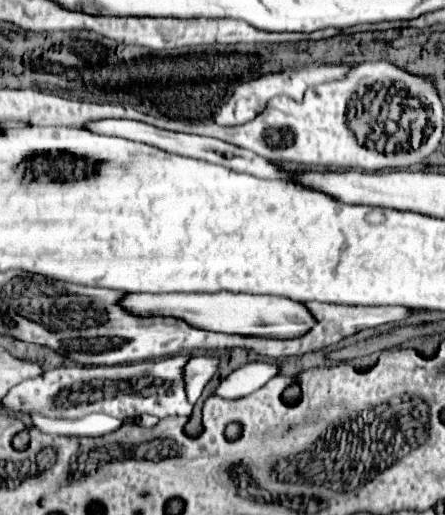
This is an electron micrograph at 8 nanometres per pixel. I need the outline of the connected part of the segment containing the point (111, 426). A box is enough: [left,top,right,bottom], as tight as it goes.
[31,413,121,437]

